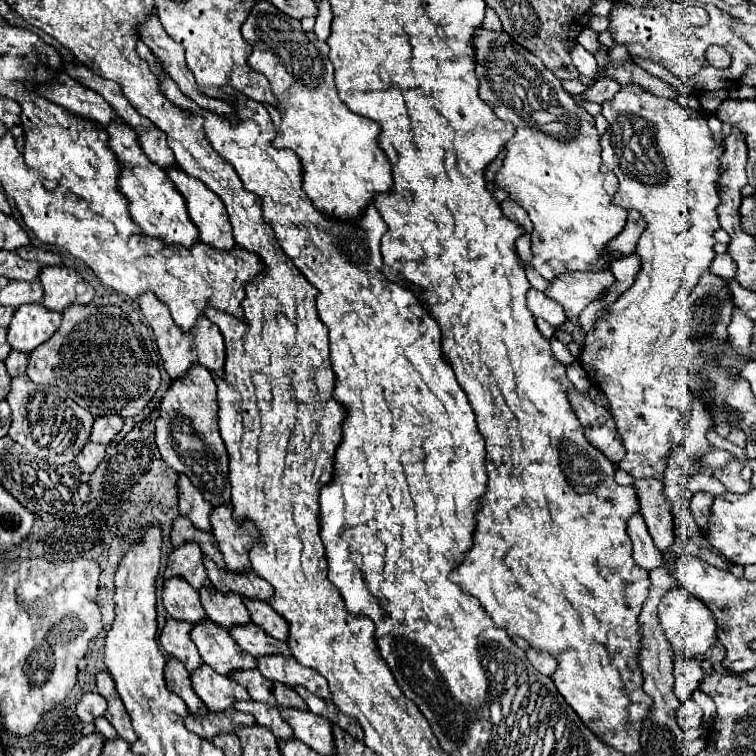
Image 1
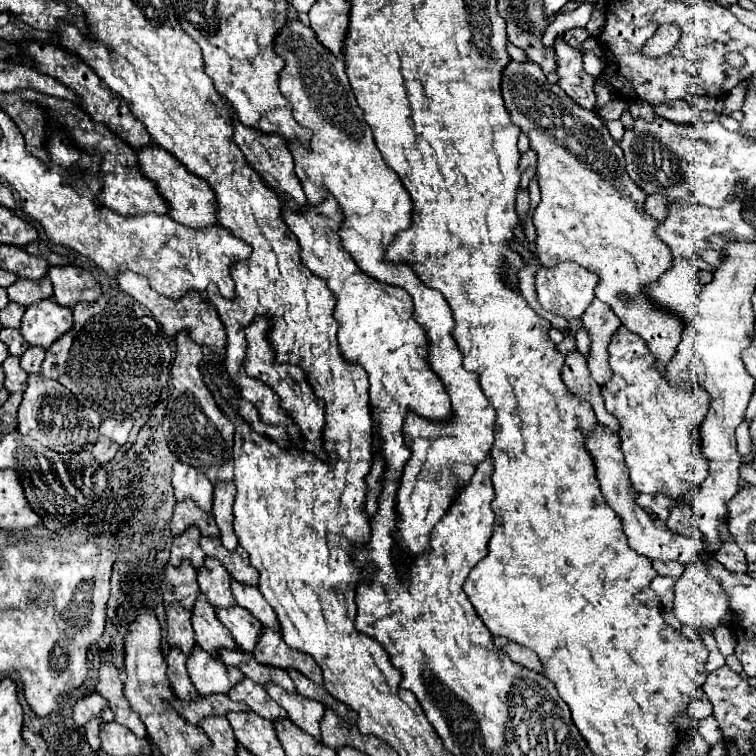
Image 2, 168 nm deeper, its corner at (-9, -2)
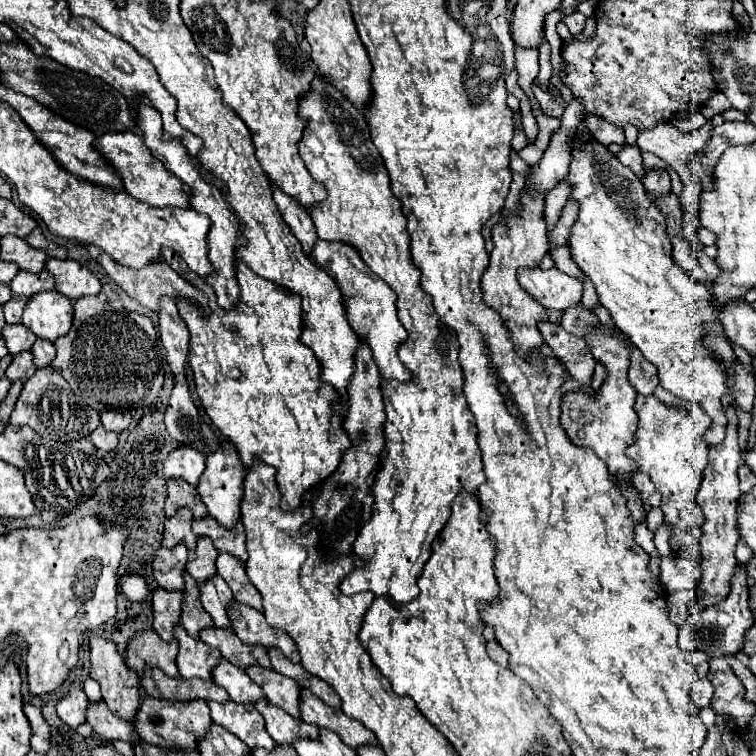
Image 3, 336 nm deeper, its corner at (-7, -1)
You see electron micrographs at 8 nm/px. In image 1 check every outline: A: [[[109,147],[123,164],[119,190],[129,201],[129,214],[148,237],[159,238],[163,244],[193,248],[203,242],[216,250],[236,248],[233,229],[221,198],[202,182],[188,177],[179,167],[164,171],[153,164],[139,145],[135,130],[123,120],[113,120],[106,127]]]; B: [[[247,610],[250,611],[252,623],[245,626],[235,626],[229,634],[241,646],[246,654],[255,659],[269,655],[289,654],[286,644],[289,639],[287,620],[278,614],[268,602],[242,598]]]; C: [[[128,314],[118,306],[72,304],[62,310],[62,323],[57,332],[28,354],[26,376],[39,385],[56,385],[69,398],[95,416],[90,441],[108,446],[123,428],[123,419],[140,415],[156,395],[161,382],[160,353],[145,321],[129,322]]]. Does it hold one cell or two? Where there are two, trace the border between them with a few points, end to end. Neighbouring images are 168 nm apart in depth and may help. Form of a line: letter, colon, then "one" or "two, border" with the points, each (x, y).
A: two, border (166, 171), (165, 173), (184, 199), (188, 216), (198, 230), (200, 241)
B: two, border (252, 623), (260, 627), (268, 635), (285, 642)
C: two, border (95, 417), (97, 415), (116, 413), (123, 418)

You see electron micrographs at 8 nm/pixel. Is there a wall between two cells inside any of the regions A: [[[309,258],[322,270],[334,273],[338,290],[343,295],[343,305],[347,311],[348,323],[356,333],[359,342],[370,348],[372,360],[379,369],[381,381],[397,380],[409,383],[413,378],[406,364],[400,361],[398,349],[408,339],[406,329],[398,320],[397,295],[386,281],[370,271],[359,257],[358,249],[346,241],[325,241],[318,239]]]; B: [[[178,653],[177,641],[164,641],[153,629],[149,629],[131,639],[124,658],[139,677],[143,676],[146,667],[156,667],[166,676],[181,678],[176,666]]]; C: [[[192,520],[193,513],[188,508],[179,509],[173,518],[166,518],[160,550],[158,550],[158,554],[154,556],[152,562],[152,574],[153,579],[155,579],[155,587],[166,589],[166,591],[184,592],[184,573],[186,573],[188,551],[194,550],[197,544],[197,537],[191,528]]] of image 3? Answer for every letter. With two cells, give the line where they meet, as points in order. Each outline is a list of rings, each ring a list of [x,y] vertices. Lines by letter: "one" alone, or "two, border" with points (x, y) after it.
A: one
B: one
C: two, border (161, 546), (173, 547), (182, 542), (189, 549)

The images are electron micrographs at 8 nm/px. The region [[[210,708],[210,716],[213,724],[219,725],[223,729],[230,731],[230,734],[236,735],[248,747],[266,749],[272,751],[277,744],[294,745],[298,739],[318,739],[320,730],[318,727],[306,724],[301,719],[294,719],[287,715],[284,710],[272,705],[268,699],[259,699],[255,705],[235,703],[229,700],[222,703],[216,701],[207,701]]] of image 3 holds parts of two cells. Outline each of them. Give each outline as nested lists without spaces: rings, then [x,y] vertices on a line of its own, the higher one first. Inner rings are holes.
[[[259,699],[255,703],[256,710],[262,714],[266,731],[276,744],[294,745],[298,739],[318,739],[320,730],[318,727],[306,724],[301,719],[294,719],[284,710],[272,705],[268,699]]]
[[[229,700],[222,703],[207,701],[210,708],[210,716],[213,724],[236,735],[248,747],[266,749],[272,751],[277,744],[270,738],[266,731],[262,714],[256,710],[255,705],[235,703]]]

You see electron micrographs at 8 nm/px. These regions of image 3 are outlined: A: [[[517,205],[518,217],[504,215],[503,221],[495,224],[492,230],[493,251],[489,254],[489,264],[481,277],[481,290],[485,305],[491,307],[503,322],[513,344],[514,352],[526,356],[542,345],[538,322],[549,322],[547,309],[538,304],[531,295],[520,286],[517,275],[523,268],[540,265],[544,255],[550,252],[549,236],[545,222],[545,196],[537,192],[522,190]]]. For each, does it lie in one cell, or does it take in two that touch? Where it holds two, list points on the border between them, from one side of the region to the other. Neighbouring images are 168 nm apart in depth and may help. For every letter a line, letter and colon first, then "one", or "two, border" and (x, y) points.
A: one

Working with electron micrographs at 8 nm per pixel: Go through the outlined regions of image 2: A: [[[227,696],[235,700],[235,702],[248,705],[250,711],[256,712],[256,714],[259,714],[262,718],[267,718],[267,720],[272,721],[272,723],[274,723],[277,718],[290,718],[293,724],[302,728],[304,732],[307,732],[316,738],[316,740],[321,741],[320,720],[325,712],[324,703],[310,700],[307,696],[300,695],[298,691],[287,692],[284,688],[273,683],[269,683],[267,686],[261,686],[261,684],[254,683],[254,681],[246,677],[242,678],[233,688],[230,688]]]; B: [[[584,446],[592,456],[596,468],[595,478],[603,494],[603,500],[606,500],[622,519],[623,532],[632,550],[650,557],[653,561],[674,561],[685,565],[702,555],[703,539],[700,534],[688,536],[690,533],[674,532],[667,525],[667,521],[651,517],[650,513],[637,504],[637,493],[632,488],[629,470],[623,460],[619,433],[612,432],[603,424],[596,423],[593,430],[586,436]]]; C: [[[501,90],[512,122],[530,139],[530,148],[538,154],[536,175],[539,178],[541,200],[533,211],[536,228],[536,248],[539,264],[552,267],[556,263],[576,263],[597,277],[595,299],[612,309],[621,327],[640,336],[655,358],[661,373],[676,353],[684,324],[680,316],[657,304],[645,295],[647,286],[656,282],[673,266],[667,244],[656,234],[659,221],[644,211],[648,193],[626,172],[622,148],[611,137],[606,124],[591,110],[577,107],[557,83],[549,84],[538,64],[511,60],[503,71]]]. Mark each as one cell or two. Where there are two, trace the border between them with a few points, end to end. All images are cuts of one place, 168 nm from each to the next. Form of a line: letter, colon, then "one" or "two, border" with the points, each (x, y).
A: two, border (265, 686), (266, 692), (283, 709), (287, 716)
B: one
C: one

